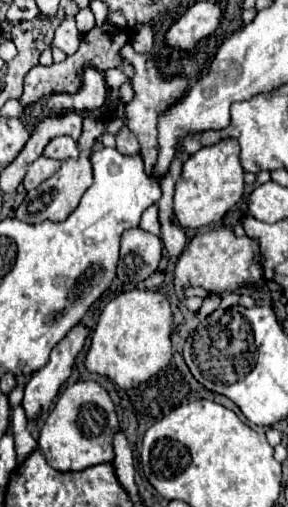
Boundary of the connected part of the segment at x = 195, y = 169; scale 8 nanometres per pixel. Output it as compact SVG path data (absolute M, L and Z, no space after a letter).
M223 140L215 146L201 148L183 162L183 172L175 186L175 218L181 228L201 228L219 222L225 212L243 196L243 168L235 140Z

